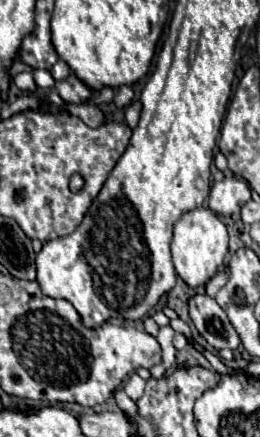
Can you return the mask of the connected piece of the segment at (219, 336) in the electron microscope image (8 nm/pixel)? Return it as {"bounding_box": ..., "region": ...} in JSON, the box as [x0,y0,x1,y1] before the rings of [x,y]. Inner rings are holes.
{"bounding_box":[189,293,241,351],"region":[[[197,293],[189,297],[189,315],[201,337],[217,351],[219,349],[235,351],[237,345],[241,343],[225,311],[207,293]]]}

